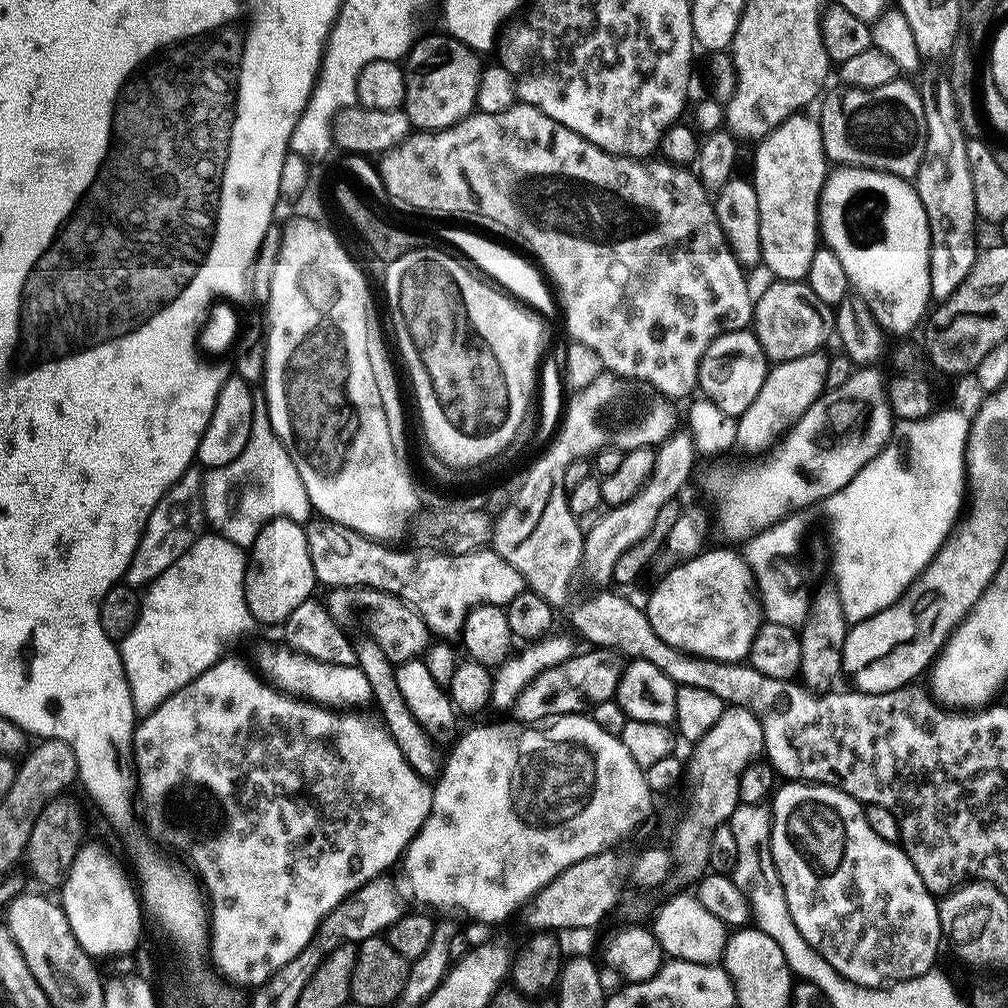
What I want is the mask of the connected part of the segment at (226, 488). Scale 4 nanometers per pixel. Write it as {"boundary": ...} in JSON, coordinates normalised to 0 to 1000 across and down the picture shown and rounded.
{"boundary":[[[261,391],[251,392],[252,415],[248,419],[248,438],[244,438],[244,446],[219,464],[209,465],[202,472],[202,511],[207,521],[211,520],[213,527],[217,531],[223,532],[228,538],[232,538],[238,544],[249,545],[251,538],[256,534],[256,530],[270,516],[275,516],[277,512],[282,512],[286,516],[296,516],[299,518],[307,515],[311,503],[306,497],[304,482],[300,482],[300,474],[290,457],[290,448],[283,438],[276,431],[272,431],[272,423],[268,419],[266,410],[266,394]]]}

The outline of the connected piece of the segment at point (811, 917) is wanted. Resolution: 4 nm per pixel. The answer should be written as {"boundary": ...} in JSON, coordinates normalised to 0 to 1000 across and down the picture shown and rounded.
{"boundary":[[[779,775],[769,783],[764,796],[766,807],[766,850],[768,859],[774,868],[774,874],[780,887],[780,895],[784,903],[784,911],[788,911],[788,919],[796,923],[796,931],[831,962],[843,974],[853,976],[857,980],[876,980],[888,976],[890,972],[902,972],[926,963],[929,947],[933,944],[933,905],[929,902],[930,890],[915,875],[911,863],[907,863],[907,855],[892,836],[877,834],[863,821],[859,803],[855,796],[835,785],[821,779],[811,779],[799,775]]]}

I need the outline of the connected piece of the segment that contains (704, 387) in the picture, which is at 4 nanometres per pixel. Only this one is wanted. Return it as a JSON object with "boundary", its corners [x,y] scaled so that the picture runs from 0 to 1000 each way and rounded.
{"boundary":[[[749,328],[721,329],[700,347],[694,361],[692,385],[701,397],[712,403],[712,407],[720,407],[720,411],[732,415],[752,395],[763,364],[764,358],[759,353]]]}

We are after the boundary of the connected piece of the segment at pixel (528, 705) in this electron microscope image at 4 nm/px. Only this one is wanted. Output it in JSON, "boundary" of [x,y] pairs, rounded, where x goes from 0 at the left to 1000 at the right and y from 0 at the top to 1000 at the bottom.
{"boundary":[[[591,641],[588,647],[581,647],[577,651],[569,649],[554,662],[544,663],[534,673],[527,675],[512,693],[508,706],[520,720],[532,720],[549,712],[582,707],[591,698],[610,691],[620,662],[620,652],[610,643]]]}

